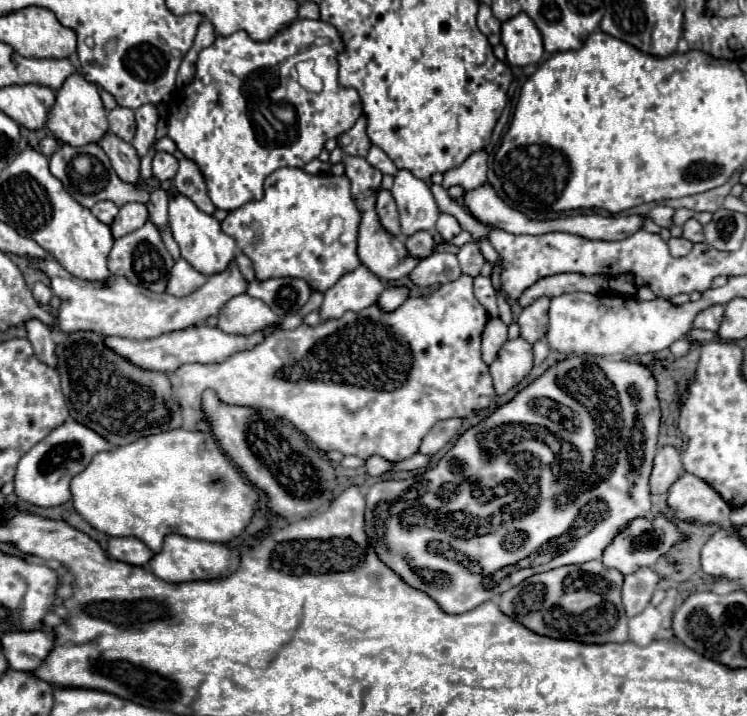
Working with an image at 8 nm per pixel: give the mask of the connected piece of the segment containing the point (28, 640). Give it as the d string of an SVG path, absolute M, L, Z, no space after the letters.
M45 631L5 633L1 637L5 657L15 671L35 671L53 651L53 635Z

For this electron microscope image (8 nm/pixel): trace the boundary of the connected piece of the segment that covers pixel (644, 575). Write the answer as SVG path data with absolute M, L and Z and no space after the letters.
M643 567L625 577L623 605L625 605L627 617L639 615L649 605L657 583L659 583L659 575L655 571L651 571L649 567Z

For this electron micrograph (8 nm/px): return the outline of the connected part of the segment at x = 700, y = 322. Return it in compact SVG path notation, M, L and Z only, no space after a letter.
M713 305L713 307L707 307L707 309L699 311L697 317L695 317L695 321L693 321L693 327L717 331L719 323L723 321L723 311L725 311L723 305Z

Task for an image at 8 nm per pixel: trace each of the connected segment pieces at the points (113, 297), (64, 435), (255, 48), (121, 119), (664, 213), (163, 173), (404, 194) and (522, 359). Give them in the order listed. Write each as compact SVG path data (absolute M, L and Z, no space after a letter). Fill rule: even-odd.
M33 259L29 261L33 269L43 271L49 281L53 293L61 299L57 327L65 333L69 331L95 331L101 335L127 337L127 339L151 339L159 337L167 331L177 331L195 323L201 323L209 315L217 315L219 307L227 303L227 299L241 295L247 291L247 281L241 275L237 261L231 261L225 271L209 275L207 283L187 297L173 297L169 293L153 293L145 287L135 287L123 277L111 275L105 283L97 285L93 281L83 281L65 271L55 259Z
M67 421L59 425L55 431L47 435L47 439L39 441L31 451L27 451L19 465L17 465L17 475L15 475L15 495L21 501L27 501L37 507L57 507L63 505L71 499L69 491L69 481L73 475L83 471L87 463L93 459L95 453L99 451L109 451L113 449L105 439L99 439L95 431L89 427L83 427L81 423Z
M297 17L267 41L255 41L245 31L235 31L227 37L217 37L213 45L199 53L195 79L169 107L169 137L187 159L199 165L205 175L207 195L217 209L233 211L249 201L263 199L263 181L267 175L281 167L305 167L311 159L319 157L327 139L339 137L353 127L363 107L355 89L339 85L337 53L341 49L343 41L335 27L321 19ZM311 43L315 43L311 51L299 53L299 47ZM295 55L297 63L313 61L313 73L321 79L321 93L309 93L299 85L295 77Z
M115 107L115 109L107 111L107 121L109 121L109 129L117 137L121 137L127 143L133 141L133 135L135 135L135 115L133 115L131 109Z
M655 205L649 211L649 217L659 225L659 227L671 227L671 217L673 217L673 209L667 205Z
M157 151L153 157L153 175L159 181L167 181L167 179L173 179L175 173L177 173L177 159L171 153Z
M399 169L393 179L391 193L401 215L401 235L411 237L417 231L431 229L439 217L439 207L429 185L407 169Z
M525 339L507 341L499 357L489 365L493 375L493 387L497 395L505 395L511 387L519 385L533 369L533 345Z

